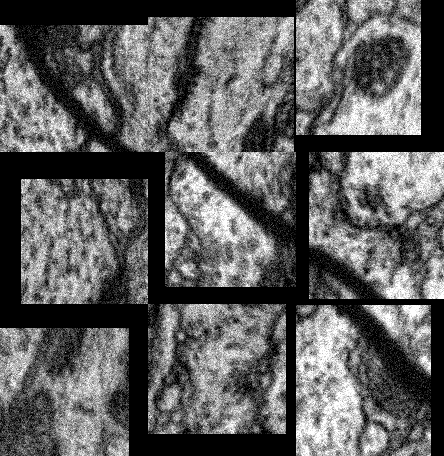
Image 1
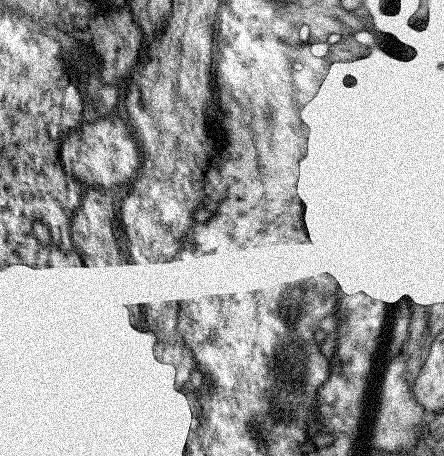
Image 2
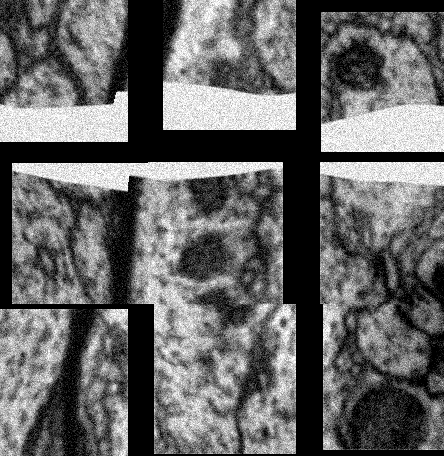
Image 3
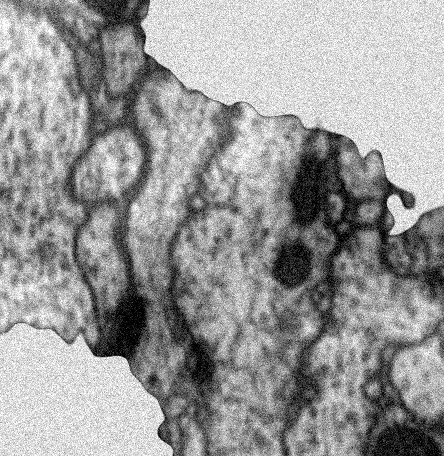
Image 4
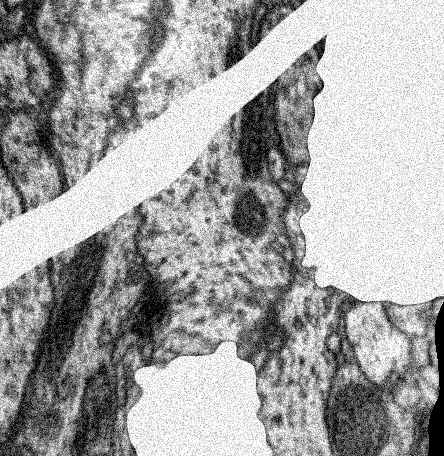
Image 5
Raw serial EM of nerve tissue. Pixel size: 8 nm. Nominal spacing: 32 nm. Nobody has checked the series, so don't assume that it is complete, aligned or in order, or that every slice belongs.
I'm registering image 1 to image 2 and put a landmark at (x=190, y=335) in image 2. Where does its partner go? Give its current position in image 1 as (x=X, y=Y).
(x=184, y=198)

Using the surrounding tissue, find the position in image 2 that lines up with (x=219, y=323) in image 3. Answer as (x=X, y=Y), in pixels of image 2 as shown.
(x=274, y=389)

